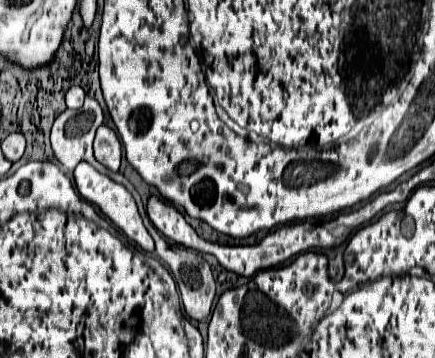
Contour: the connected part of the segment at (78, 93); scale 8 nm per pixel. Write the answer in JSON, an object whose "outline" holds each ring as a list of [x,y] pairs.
{"outline":[[[72,86],[66,92],[66,106],[72,110],[78,110],[84,104],[84,98],[86,98],[86,92],[80,86]]]}

